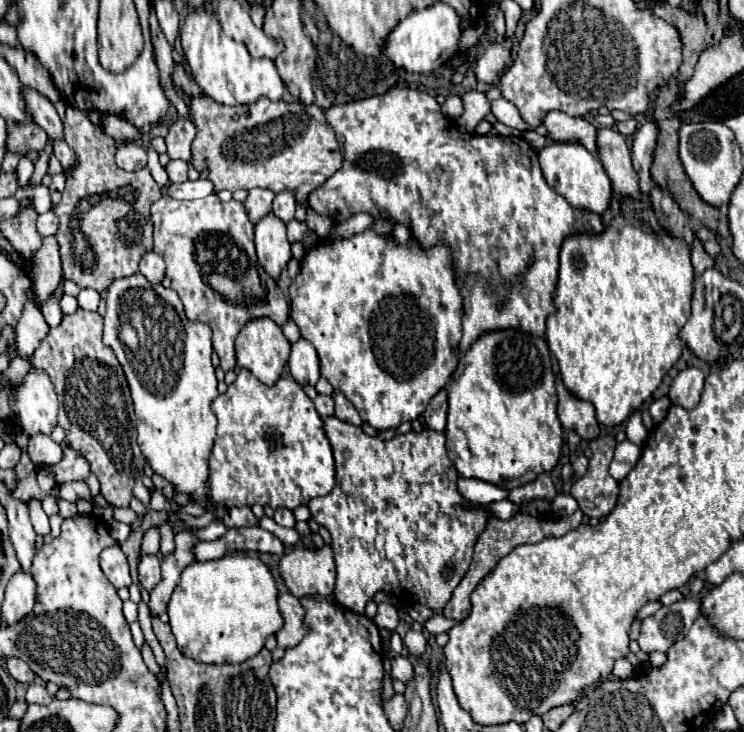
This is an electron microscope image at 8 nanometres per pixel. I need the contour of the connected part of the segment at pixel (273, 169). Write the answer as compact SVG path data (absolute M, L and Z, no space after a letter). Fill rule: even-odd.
M192 96L190 98L190 118L196 126L196 138L192 142L192 166L198 172L208 172L208 180L214 184L214 194L220 190L250 190L250 188L268 188L272 192L288 190L294 194L296 204L306 204L310 192L320 188L342 164L340 144L324 118L324 110L318 106L300 106L286 102L270 102L260 100L256 104L244 106L226 106L218 104L210 96ZM288 114L288 116L284 116ZM276 122L276 136L274 124ZM258 128L272 130L270 146L266 146L270 154L254 154L240 152L240 146L234 138L242 138L244 134L252 134Z

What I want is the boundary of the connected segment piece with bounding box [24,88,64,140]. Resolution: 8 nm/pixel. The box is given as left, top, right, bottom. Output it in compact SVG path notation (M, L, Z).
M24 88L24 98L28 100L28 112L32 112L34 122L48 134L52 140L64 140L62 118L58 116L54 104L32 88Z

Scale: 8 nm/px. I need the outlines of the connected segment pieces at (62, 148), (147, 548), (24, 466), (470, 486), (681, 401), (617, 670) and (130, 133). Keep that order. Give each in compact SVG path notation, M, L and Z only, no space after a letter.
M54 142L54 156L64 168L70 168L74 164L74 152L66 142Z
M150 528L142 540L142 554L156 554L158 550L160 550L160 534L156 528Z
M22 454L22 460L20 460L20 462L18 462L18 466L16 466L18 480L26 478L26 476L28 476L32 470L34 470L34 464L32 464L32 460L28 458L28 454Z
M458 478L458 492L472 504L478 504L478 506L486 506L486 504L492 504L496 500L504 500L506 498L506 490L494 486L494 484L488 484L488 482L482 482L482 480L470 480L470 478Z
M686 368L674 378L668 398L672 404L692 410L700 402L702 388L704 388L704 372L698 368Z
M620 658L620 660L614 664L612 674L618 676L618 678L622 678L622 680L626 680L626 678L630 678L630 676L634 674L634 668L632 668L632 664L630 664L626 658Z
M104 114L104 120L100 126L102 126L102 132L110 136L114 142L136 142L138 138L142 138L142 132L134 124L130 124L128 120L116 114Z

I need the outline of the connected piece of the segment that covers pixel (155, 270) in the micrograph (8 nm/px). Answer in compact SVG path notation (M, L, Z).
M148 252L140 260L140 272L146 276L150 284L160 284L164 280L164 260L156 252Z

